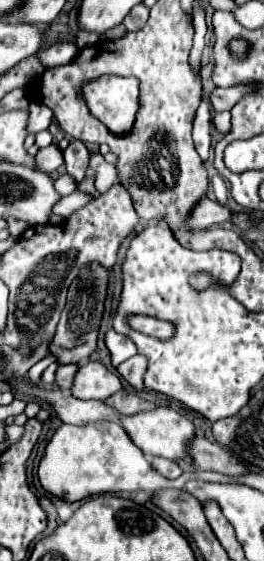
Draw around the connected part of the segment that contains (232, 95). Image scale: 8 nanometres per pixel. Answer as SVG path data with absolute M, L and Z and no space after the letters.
M236 86L236 88L216 88L210 96L210 102L214 106L216 112L222 112L222 110L232 110L232 106L246 94L248 88L242 88L242 86Z

